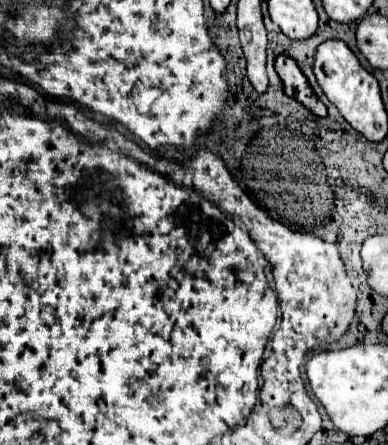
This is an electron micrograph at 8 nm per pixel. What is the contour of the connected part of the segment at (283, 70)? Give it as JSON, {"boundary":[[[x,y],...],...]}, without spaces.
{"boundary":[[[278,55],[274,67],[276,67],[276,73],[280,75],[280,79],[284,83],[284,93],[288,97],[294,97],[298,103],[302,103],[314,115],[326,117],[326,105],[314,95],[308,79],[304,77],[304,73],[300,71],[300,67],[296,65],[296,61],[292,57]]]}

